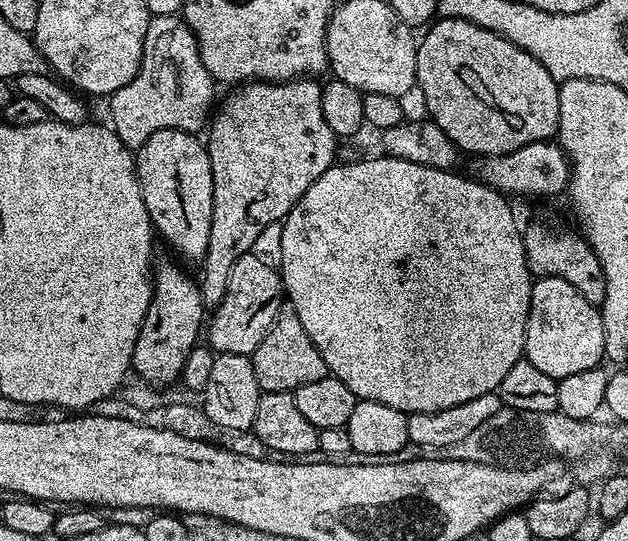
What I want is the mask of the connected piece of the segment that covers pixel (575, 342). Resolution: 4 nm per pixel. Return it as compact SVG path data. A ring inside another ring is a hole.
M537 277L532 283L524 346L525 360L556 381L568 378L568 374L580 374L599 367L606 354L599 305L588 302L588 298L584 298L576 286L564 282L564 278Z

